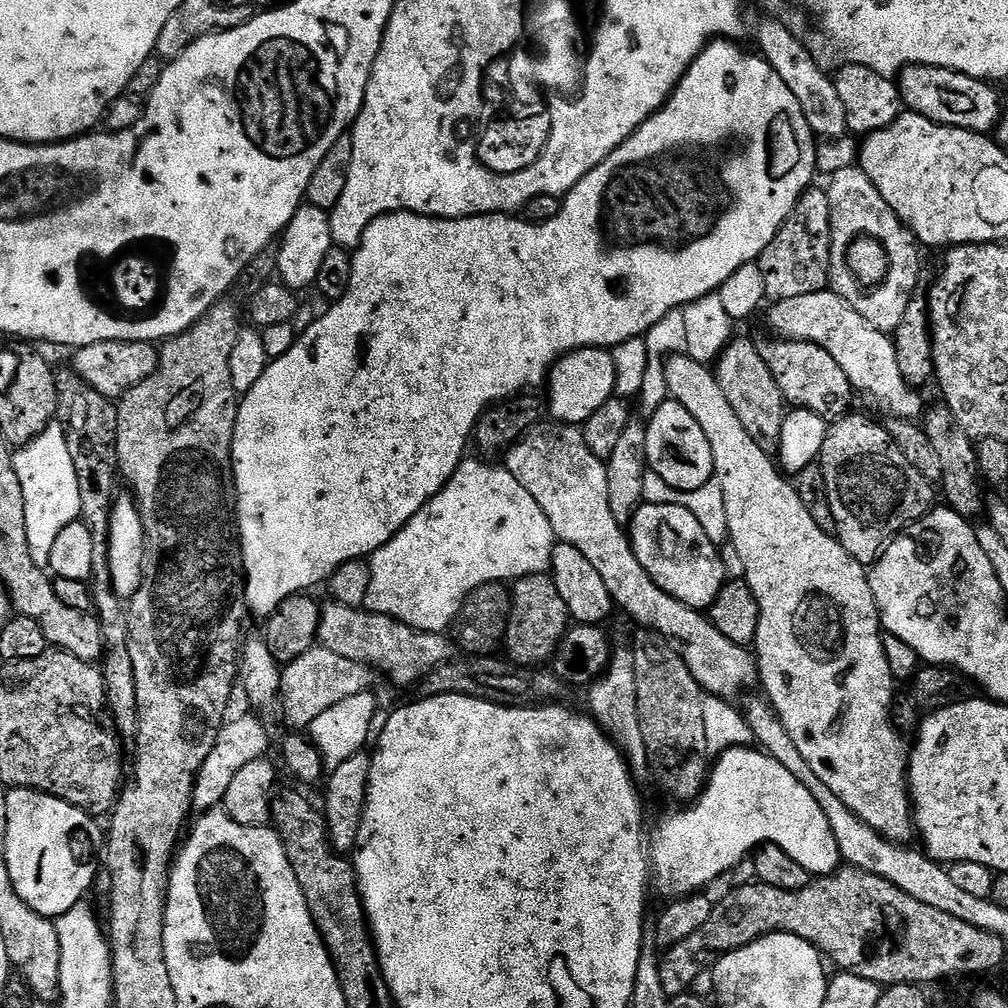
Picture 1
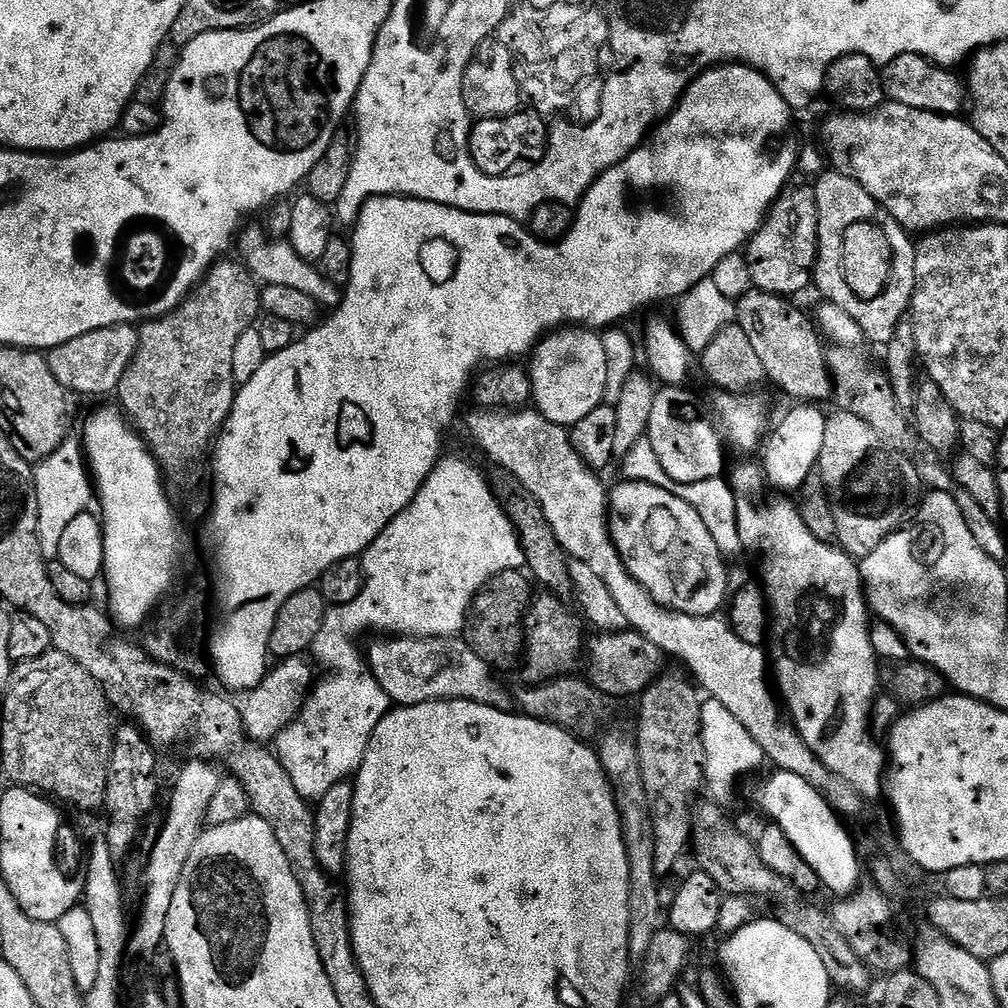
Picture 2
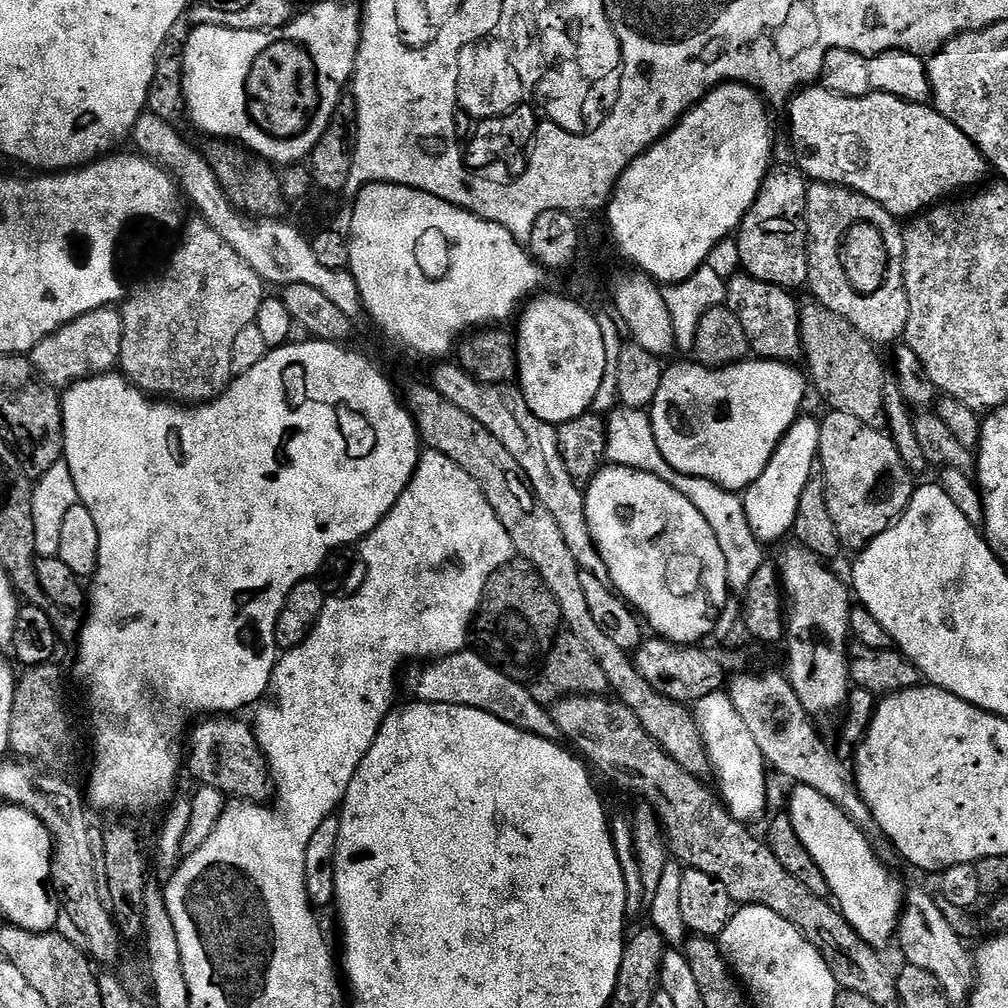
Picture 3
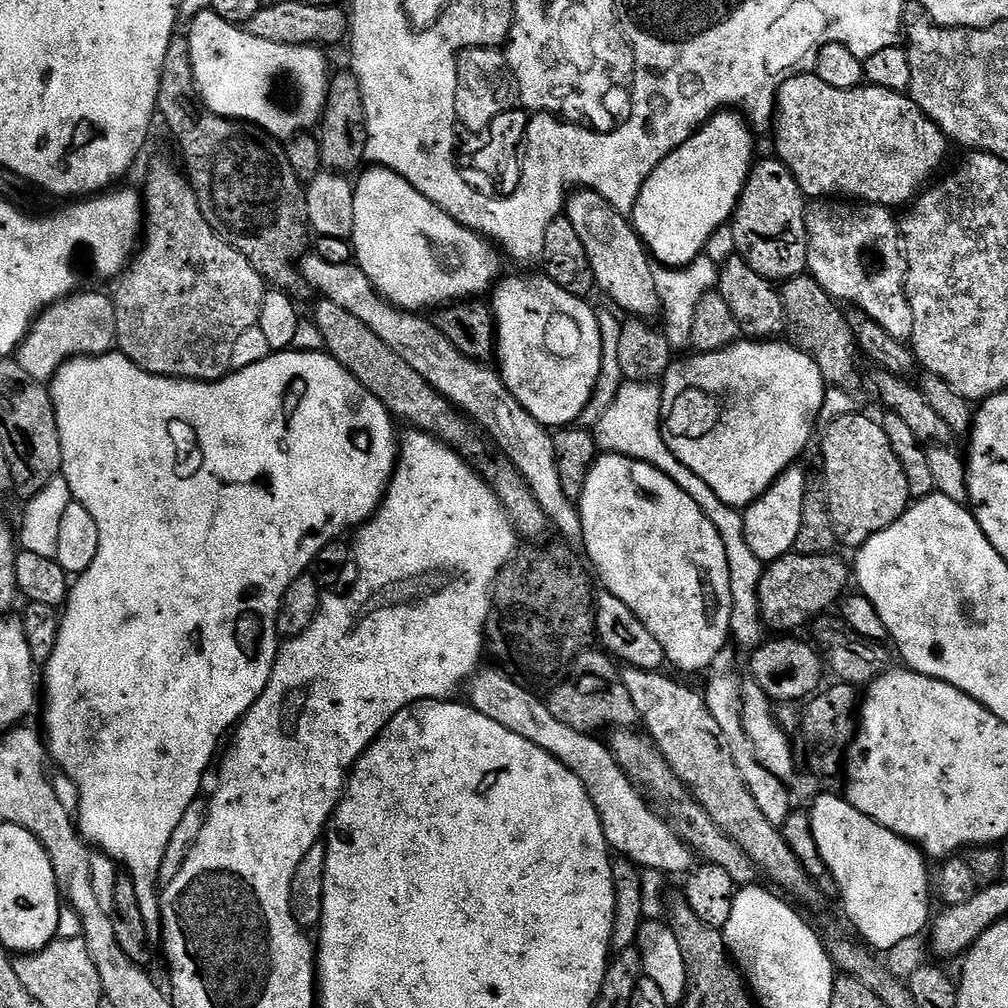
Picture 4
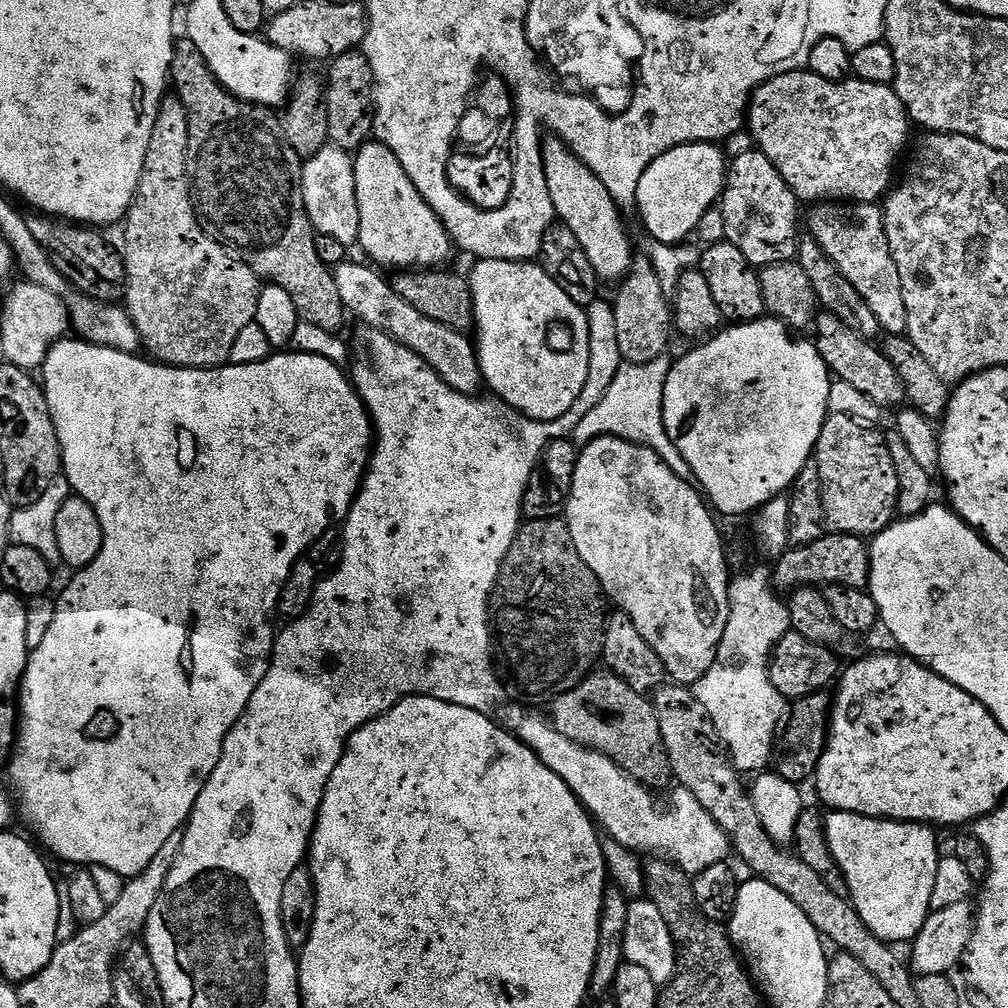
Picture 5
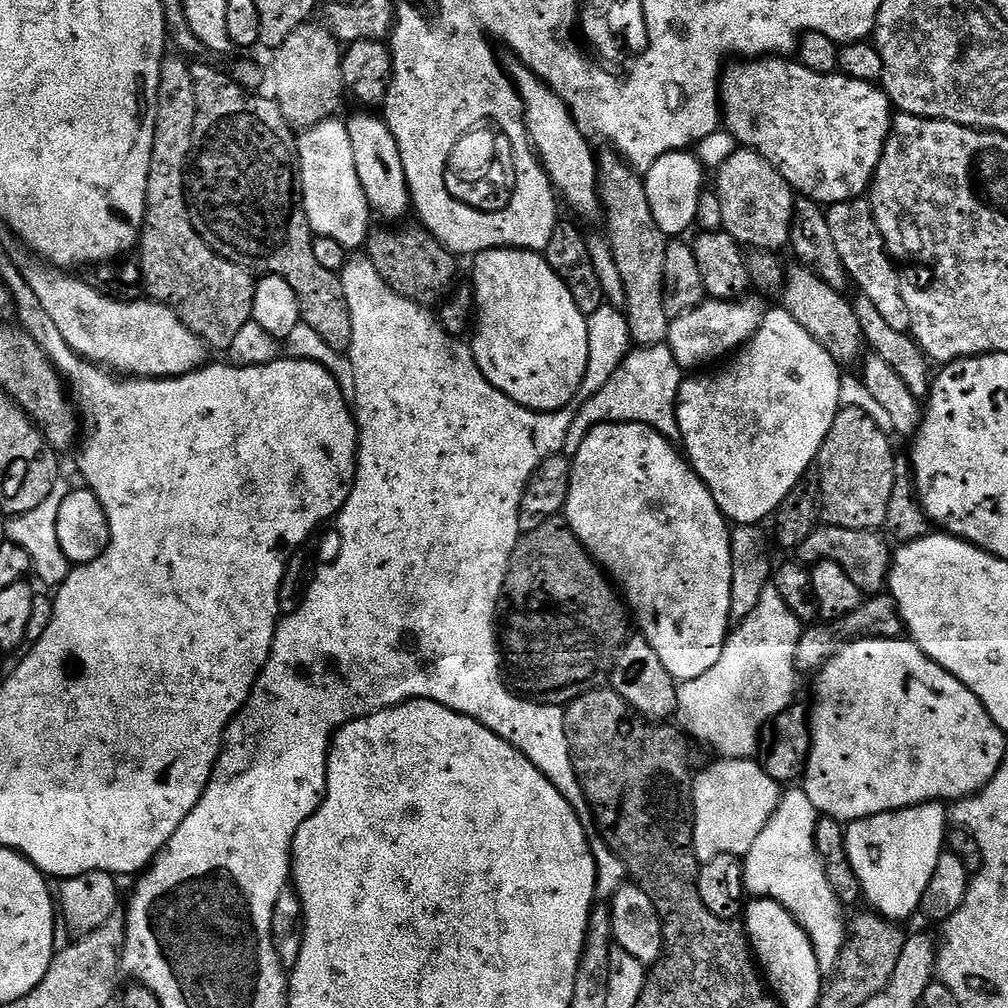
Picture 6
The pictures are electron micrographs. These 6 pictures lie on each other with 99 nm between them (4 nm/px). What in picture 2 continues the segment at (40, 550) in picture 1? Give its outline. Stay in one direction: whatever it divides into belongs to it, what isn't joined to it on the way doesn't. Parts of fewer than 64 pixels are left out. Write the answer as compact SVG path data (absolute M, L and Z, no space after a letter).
M69 438L54 454L40 461L34 468L36 497L38 498L38 531L40 531L40 549L46 558L55 558L58 554L58 542L62 542L62 533L66 526L78 518L78 514L89 511L94 500L94 484L86 467L86 456L81 445Z

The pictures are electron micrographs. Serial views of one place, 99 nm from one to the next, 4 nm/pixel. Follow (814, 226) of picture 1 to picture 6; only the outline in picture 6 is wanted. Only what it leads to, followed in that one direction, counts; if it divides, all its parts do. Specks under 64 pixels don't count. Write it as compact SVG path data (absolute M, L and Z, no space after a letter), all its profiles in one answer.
M737 147L730 159L715 173L714 191L722 202L723 231L728 232L745 249L779 253L789 247L792 208L797 197L792 187L762 158L762 154Z

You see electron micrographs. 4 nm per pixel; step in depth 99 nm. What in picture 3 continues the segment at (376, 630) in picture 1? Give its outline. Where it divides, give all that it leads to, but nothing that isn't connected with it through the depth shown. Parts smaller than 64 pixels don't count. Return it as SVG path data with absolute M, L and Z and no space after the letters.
M476 650L455 652L441 657L435 662L416 666L408 676L408 684L417 701L421 704L449 704L450 706L470 706L486 714L494 714L502 722L514 726L523 732L541 736L547 740L556 740L558 731L552 721L549 709L532 696L527 683L511 680L503 670L485 660Z

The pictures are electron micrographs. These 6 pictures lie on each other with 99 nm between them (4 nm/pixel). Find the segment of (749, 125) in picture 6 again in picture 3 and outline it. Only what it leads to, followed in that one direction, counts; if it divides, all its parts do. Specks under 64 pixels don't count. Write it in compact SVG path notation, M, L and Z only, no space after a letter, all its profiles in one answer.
M808 86L796 93L790 101L792 108L792 144L796 147L795 163L801 172L808 177L809 181L818 184L837 184L843 188L854 190L874 202L878 202L891 216L897 218L915 218L922 212L927 212L929 208L941 203L945 198L953 194L963 193L965 190L972 190L981 183L987 172L990 172L990 165L980 153L980 147L977 146L954 122L950 122L941 112L937 112L935 107L928 104L908 104L902 98L894 98L885 92L871 91L867 96L843 96L834 94L826 90L823 86Z

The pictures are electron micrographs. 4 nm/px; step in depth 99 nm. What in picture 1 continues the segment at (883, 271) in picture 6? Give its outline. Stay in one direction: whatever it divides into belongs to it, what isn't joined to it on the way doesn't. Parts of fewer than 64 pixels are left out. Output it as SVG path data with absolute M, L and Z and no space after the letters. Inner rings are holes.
M858 166L852 168L840 168L832 176L832 181L826 184L828 201L830 202L830 226L832 227L832 261L830 262L831 291L838 293L847 304L854 306L870 326L878 330L892 334L895 333L898 322L902 322L902 317L906 315L906 306L917 295L916 283L920 280L920 252L918 241L908 227L886 206L886 198L878 194L878 186L870 182L870 178ZM856 230L868 230L876 234L880 240L886 242L892 266L894 270L890 272L890 278L886 286L880 290L880 304L878 302L864 302L854 286L854 280L844 268L842 252L846 242ZM917 248L917 249L916 249ZM920 251L920 252L919 252Z

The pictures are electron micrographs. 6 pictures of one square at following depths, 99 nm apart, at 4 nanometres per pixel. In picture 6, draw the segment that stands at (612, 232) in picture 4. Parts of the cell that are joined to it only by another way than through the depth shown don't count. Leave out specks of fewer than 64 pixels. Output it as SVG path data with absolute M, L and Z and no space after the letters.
M512 58L506 64L506 75L512 81L524 107L524 121L528 131L528 140L550 178L552 187L559 199L564 200L584 220L600 220L602 205L600 203L600 173L598 156L588 145L589 137L578 126L572 117L572 111L545 80L531 72L519 59Z

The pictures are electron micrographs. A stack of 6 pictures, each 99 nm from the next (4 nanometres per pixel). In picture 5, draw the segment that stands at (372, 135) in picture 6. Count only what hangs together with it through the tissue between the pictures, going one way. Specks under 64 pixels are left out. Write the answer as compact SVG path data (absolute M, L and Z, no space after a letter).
M379 142L363 144L352 165L360 219L358 244L364 247L367 259L381 269L436 270L447 265L444 263L454 253L453 241L443 222L430 210L422 194L418 194L406 170L402 170L402 162L398 162L394 150Z

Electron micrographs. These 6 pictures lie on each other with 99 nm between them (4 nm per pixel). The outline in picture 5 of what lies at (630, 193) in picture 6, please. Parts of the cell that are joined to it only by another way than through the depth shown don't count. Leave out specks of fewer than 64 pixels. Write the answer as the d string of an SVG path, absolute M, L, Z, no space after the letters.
M637 255L632 261L631 268L628 269L627 276L619 285L620 293L616 300L611 301L614 310L614 322L618 325L618 350L622 350L622 358L626 364L645 364L654 362L654 358L665 355L669 350L668 343L674 337L674 321L672 319L673 308L670 305L669 293L664 292L658 274L655 273L654 266L643 255Z

